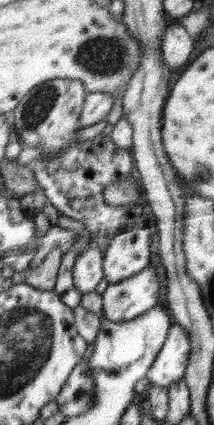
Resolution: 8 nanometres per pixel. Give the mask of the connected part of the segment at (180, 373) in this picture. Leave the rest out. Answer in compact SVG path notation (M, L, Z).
M179 324L173 325L160 356L146 375L150 385L167 389L184 377L191 357L191 340Z

